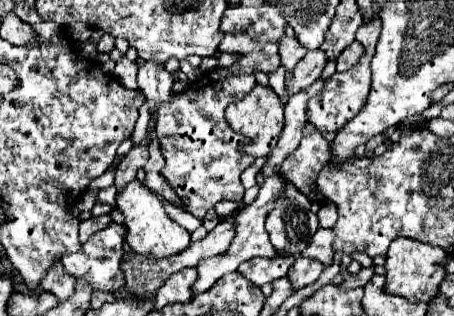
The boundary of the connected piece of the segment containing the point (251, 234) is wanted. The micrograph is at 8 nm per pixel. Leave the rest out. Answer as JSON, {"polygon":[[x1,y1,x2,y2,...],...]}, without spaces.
{"polygon":[[276,174,276,176,270,176,270,178,262,184,258,198,256,198,250,206,244,206,242,212,236,216,236,240,232,240,232,244,230,244,230,248,226,250,226,254,224,254,224,256,216,256,216,258,212,258,212,260,202,260,202,262,196,266,196,270,198,270,198,280,196,280,196,284,194,284,194,292,196,292,196,294,208,290,218,278,222,278,222,276,226,276,226,274,230,274,230,272,236,272,236,268,238,268,242,262,246,262,246,260,254,257,274,258,274,256,276,256,276,250,270,240,268,240,268,232,266,232,264,226,266,226,266,216,270,214,270,210,274,210,276,202,284,196,284,192,286,192,286,182,284,182,278,174]]}

